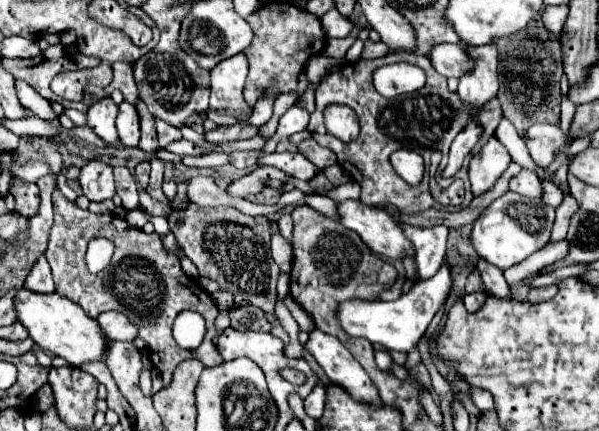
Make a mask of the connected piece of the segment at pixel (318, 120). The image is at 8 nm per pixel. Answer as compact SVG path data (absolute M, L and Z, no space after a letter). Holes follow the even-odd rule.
M389 53L381 59L361 59L357 63L347 63L343 65L339 71L333 71L329 75L325 75L317 87L315 93L315 101L317 107L311 115L311 123L307 127L307 135L311 139L315 139L321 147L331 149L337 155L337 163L347 169L351 173L351 177L361 185L361 201L367 205L377 205L381 207L383 203L393 203L401 213L421 213L425 209L441 209L441 211L459 211L461 207L445 207L441 203L437 203L433 199L433 195L429 193L429 155L431 155L431 145L433 149L441 151L441 153L449 153L449 147L455 139L455 135L469 123L469 119L481 119L481 127L483 127L483 135L481 141L477 143L477 151L481 151L481 147L485 145L485 141L489 141L489 137L495 133L499 121L501 121L501 105L497 99L487 101L485 105L481 105L481 109L477 107L469 107L465 101L461 101L459 93L451 93L447 89L447 77L441 77L433 65L429 63L427 57L419 57L413 53ZM399 61L407 61L413 65L419 65L425 73L427 73L427 83L425 87L409 93L409 95L401 95L401 97L383 97L383 113L381 113L381 95L377 93L377 89L373 87L371 75L377 67L383 65L391 65L391 63L399 63ZM329 103L341 103L341 105L349 105L361 123L361 133L353 143L343 143L337 137L333 137L331 133L325 131L323 125L323 109ZM397 149L409 149L419 153L425 159L425 175L423 181L419 185L409 185L405 183L395 169L389 163L389 155Z

